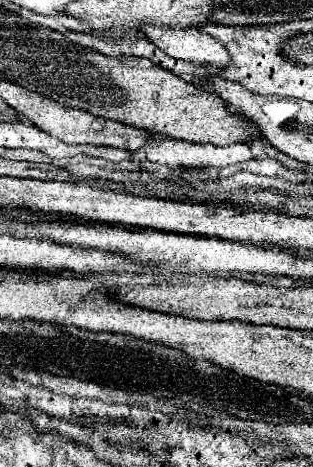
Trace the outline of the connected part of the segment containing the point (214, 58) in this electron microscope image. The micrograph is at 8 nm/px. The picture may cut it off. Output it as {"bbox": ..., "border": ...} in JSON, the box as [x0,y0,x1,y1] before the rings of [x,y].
{"bbox":[142,26,230,68],"border":[[[142,26],[146,38],[176,60],[192,62],[194,66],[226,68],[230,64],[228,50],[198,28]]]}

